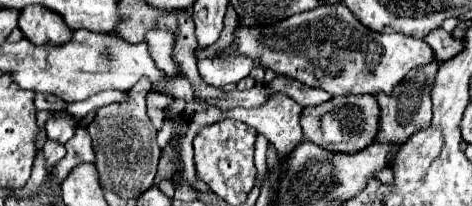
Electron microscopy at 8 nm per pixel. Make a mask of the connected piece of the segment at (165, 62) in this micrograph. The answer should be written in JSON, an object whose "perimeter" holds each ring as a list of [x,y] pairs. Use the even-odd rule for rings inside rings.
{"perimeter":[[[150,30],[146,32],[146,42],[150,48],[150,54],[156,62],[156,66],[166,72],[166,76],[176,76],[178,70],[172,62],[172,48],[174,48],[174,36],[170,36],[170,32],[166,30]]]}

